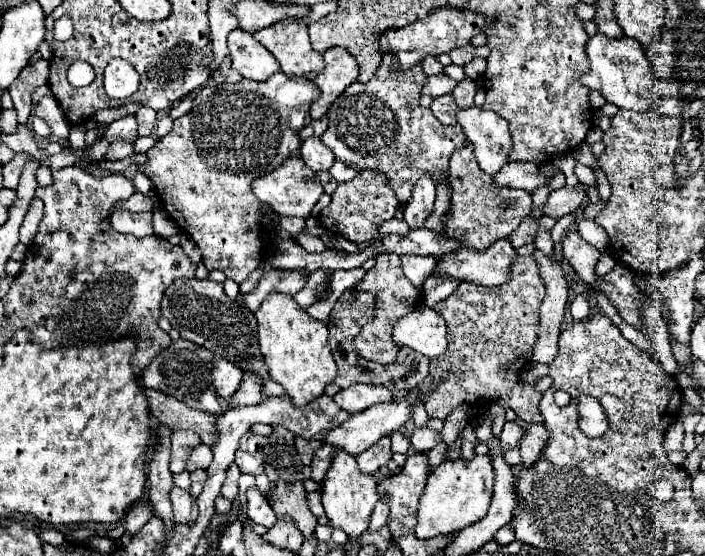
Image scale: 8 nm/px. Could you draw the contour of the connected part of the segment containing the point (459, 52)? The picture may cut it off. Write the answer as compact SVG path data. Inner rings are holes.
M467 43L467 45L463 45L463 47L457 47L457 49L453 49L453 51L449 51L449 57L451 57L451 61L453 61L453 65L467 65L467 63L471 63L473 61L473 45L471 43Z

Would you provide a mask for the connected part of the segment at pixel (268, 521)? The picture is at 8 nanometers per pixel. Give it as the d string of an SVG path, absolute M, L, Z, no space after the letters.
M247 489L247 517L263 527L273 527L275 525L275 513L269 507L265 495L257 489Z

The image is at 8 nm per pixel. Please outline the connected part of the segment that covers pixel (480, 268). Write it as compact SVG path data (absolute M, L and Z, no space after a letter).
M499 239L499 243L493 243L483 253L459 249L455 253L439 257L437 269L431 275L495 287L507 283L513 259L515 259L515 249L511 247L509 239Z

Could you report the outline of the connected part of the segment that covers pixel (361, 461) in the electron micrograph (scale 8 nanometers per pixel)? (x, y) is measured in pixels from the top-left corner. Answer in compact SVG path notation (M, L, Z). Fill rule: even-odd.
M381 437L373 447L369 447L367 451L363 451L361 455L357 455L357 465L359 471L365 475L375 475L379 471L381 465L387 465L387 461L391 459L391 441L389 437Z

